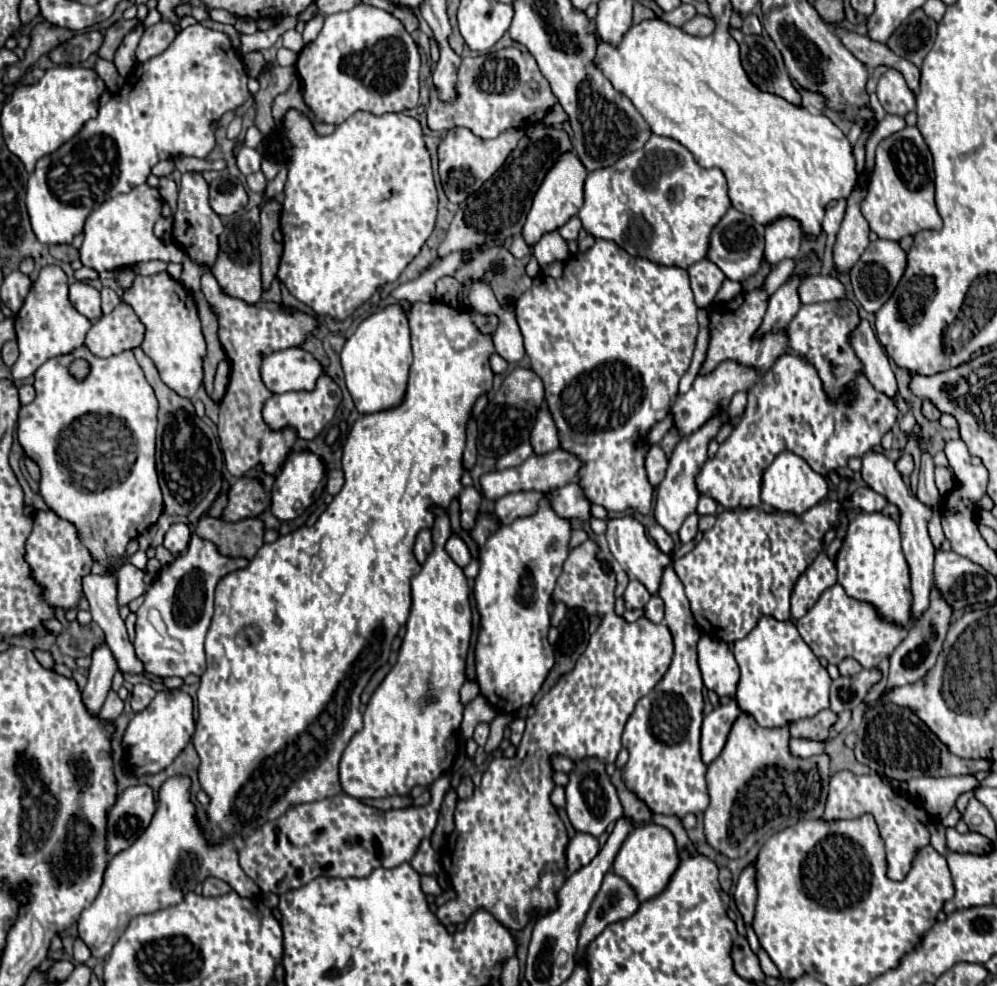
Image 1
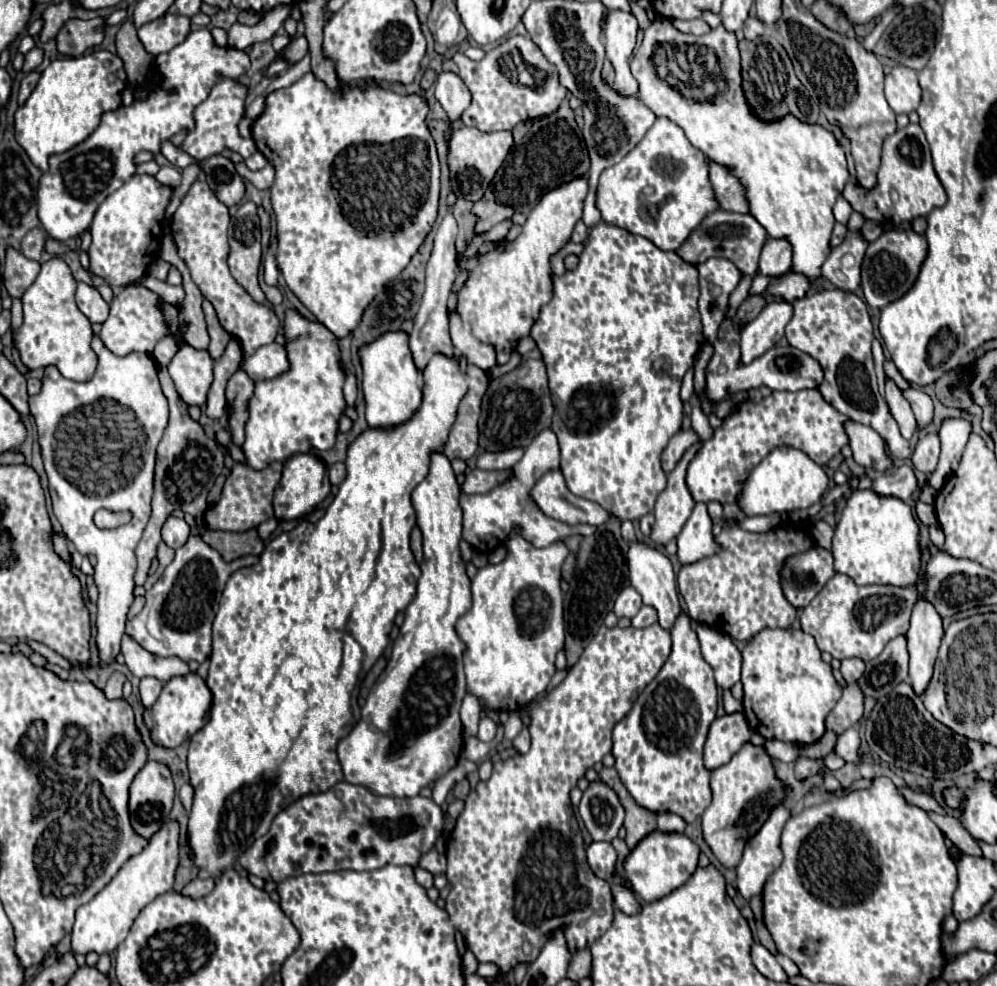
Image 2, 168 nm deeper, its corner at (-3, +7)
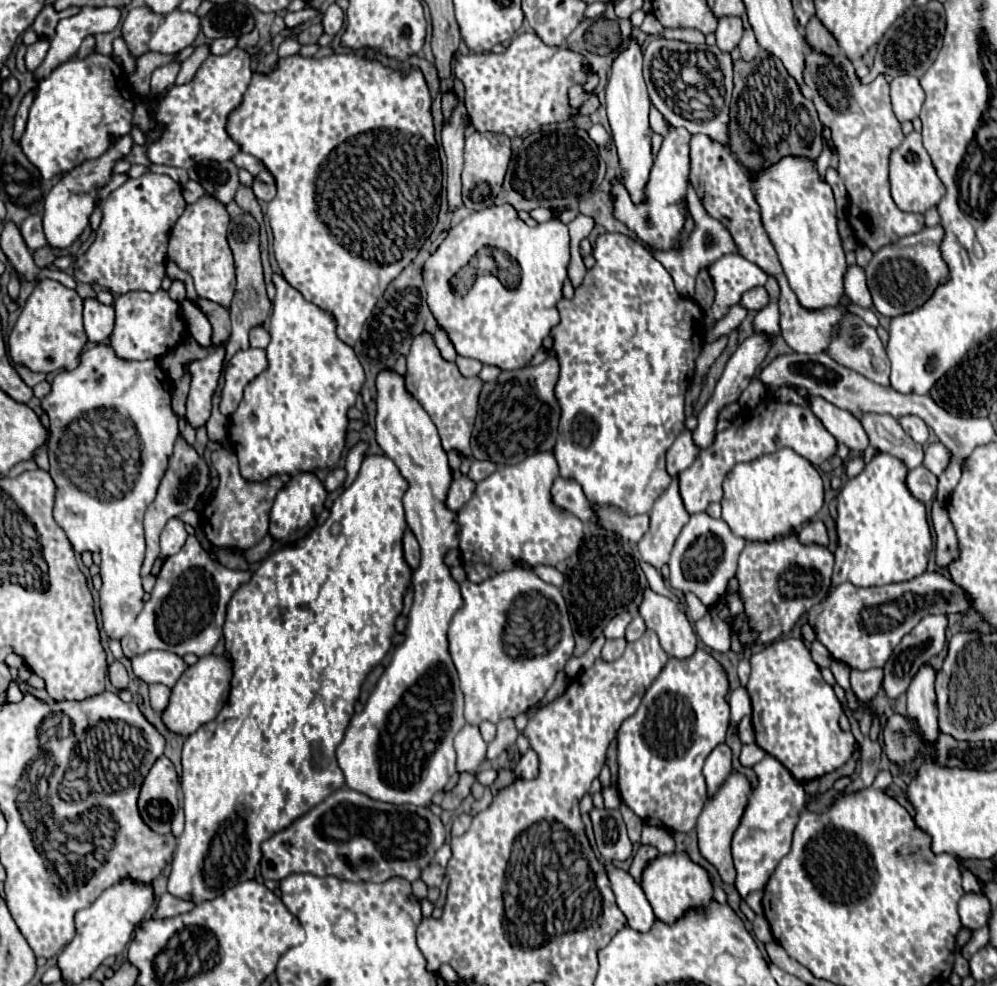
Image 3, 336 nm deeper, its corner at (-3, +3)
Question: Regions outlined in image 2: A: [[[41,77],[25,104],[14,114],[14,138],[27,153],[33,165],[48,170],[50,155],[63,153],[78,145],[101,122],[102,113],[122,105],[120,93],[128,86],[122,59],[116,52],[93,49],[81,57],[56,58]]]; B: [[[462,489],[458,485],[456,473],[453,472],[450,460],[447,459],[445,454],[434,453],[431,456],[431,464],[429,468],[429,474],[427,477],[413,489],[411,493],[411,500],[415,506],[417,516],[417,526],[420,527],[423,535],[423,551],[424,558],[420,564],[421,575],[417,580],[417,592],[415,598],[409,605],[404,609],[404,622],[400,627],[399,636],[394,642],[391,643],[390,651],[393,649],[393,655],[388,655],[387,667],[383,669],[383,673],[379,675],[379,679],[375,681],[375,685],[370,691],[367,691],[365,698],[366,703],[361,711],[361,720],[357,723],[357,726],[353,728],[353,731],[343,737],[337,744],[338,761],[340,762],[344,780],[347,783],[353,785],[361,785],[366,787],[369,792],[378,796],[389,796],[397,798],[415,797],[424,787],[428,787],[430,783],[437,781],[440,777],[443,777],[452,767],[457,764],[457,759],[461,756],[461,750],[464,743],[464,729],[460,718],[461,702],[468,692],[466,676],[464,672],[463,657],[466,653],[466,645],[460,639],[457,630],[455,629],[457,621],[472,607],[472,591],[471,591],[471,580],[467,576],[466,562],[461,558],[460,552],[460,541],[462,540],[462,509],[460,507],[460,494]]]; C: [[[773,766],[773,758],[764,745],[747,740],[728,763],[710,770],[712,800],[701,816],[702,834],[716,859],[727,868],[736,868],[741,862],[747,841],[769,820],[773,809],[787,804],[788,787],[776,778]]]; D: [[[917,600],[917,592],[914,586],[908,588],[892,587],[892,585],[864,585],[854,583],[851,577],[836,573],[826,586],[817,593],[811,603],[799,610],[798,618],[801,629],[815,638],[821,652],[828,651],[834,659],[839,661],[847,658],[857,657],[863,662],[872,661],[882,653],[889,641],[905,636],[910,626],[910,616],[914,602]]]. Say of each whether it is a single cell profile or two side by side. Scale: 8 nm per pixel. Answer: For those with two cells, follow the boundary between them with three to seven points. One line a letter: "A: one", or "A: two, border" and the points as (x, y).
A: one
B: one
C: one
D: one

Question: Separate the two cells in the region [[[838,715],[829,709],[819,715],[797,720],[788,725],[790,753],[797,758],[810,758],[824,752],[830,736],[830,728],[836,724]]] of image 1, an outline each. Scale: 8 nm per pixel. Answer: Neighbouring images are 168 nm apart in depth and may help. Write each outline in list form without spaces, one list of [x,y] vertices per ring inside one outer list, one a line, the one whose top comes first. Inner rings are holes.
[[[829,709],[819,715],[797,720],[788,725],[790,739],[804,739],[827,743],[830,728],[836,724],[838,715]]]
[[[789,739],[790,753],[797,758],[810,758],[824,752],[825,743],[804,740]]]

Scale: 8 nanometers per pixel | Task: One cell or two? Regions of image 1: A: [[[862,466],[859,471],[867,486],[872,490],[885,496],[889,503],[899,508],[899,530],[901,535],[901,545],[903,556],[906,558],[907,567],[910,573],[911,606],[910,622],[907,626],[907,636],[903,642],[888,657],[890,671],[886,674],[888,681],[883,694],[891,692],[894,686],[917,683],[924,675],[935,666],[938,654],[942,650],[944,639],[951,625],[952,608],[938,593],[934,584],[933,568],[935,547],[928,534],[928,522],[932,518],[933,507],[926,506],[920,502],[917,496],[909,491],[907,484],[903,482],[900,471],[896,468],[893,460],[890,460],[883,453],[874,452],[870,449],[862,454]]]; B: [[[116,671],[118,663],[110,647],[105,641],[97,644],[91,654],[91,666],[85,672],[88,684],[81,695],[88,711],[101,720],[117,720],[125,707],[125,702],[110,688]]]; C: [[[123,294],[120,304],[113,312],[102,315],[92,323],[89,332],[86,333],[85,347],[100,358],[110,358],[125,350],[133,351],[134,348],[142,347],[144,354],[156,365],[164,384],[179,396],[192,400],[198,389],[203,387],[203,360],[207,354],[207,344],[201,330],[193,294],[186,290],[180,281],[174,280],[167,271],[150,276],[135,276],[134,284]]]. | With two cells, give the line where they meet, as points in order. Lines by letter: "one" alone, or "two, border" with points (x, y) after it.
A: two, border (934, 587), (929, 594), (928, 606), (921, 616), (909, 626)
B: two, border (110, 690), (107, 692), (98, 714)
C: two, border (121, 301), (125, 301), (130, 306), (144, 326), (141, 346)

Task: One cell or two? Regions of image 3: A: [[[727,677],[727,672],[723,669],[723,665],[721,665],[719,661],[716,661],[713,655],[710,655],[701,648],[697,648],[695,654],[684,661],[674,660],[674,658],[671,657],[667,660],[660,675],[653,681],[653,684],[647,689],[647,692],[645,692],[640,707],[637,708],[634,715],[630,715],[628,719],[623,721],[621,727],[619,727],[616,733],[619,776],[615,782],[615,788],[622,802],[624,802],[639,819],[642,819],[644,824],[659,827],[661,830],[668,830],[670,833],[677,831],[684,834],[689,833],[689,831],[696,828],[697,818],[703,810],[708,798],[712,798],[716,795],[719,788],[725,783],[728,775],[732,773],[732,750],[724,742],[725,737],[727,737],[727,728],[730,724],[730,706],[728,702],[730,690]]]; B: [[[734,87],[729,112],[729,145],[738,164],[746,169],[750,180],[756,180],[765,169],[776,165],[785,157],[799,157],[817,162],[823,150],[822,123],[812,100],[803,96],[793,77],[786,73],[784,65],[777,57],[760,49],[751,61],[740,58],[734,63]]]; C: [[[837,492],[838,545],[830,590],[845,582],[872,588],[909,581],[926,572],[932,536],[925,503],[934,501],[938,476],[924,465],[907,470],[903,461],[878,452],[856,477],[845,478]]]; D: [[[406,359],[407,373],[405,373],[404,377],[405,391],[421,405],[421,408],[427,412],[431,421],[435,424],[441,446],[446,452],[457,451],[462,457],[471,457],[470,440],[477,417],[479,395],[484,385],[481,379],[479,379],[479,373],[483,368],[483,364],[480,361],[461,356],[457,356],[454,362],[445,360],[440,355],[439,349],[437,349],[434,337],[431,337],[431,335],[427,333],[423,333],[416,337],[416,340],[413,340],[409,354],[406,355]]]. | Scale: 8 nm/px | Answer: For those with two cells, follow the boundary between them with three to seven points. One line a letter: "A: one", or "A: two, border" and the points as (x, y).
A: two, border (724, 742), (720, 743), (706, 757), (702, 766), (701, 772), (704, 777), (708, 797)
B: one
C: two, border (908, 471), (905, 480), (908, 490), (924, 504)
D: two, border (453, 362), (464, 376), (478, 376)

